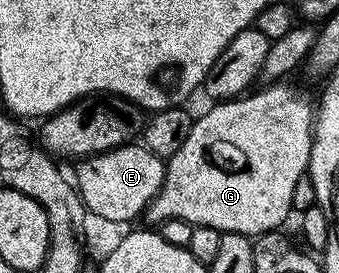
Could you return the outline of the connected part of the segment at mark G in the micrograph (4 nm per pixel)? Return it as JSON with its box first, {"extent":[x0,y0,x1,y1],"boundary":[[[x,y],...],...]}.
{"extent":[144,82,316,238],"boundary":[[[279,82],[259,87],[249,94],[215,103],[213,106],[210,106],[214,108],[208,109],[202,117],[199,115],[195,119],[184,146],[180,146],[180,150],[176,150],[176,154],[172,154],[172,158],[165,161],[166,177],[162,183],[161,190],[156,194],[156,198],[150,203],[149,208],[146,209],[144,213],[145,219],[150,219],[154,223],[151,225],[154,226],[160,226],[165,220],[183,220],[195,226],[207,224],[209,228],[214,228],[221,233],[239,232],[251,238],[257,238],[264,232],[281,229],[287,214],[292,209],[292,190],[296,190],[296,182],[300,182],[300,178],[307,175],[310,166],[310,151],[314,141],[314,121],[316,119],[316,112],[312,104],[310,108],[309,102],[302,97],[301,90],[293,88],[288,83]]]}

